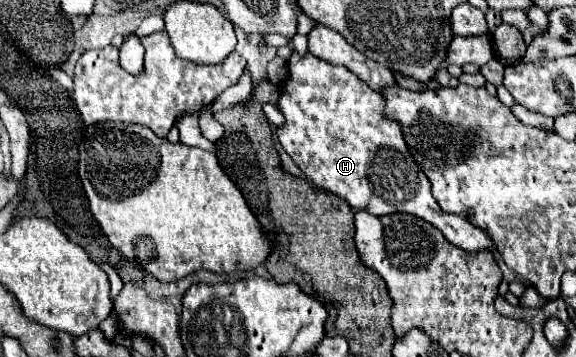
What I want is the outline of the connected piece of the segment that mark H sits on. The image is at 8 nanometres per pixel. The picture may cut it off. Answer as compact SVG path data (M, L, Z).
M293 53L287 67L289 67L289 79L281 85L281 97L279 97L279 109L285 115L285 125L277 129L277 135L283 149L291 155L295 165L309 179L313 179L323 189L343 197L351 207L367 209L371 215L377 217L387 213L411 213L435 225L449 243L453 243L455 247L467 253L495 249L493 239L487 235L487 231L475 227L465 217L449 215L441 211L441 207L431 195L429 179L411 159L399 123L391 123L389 119L383 119L383 97L377 91L373 91L347 67L331 65L323 59L313 59L311 53L307 53L305 57Z

